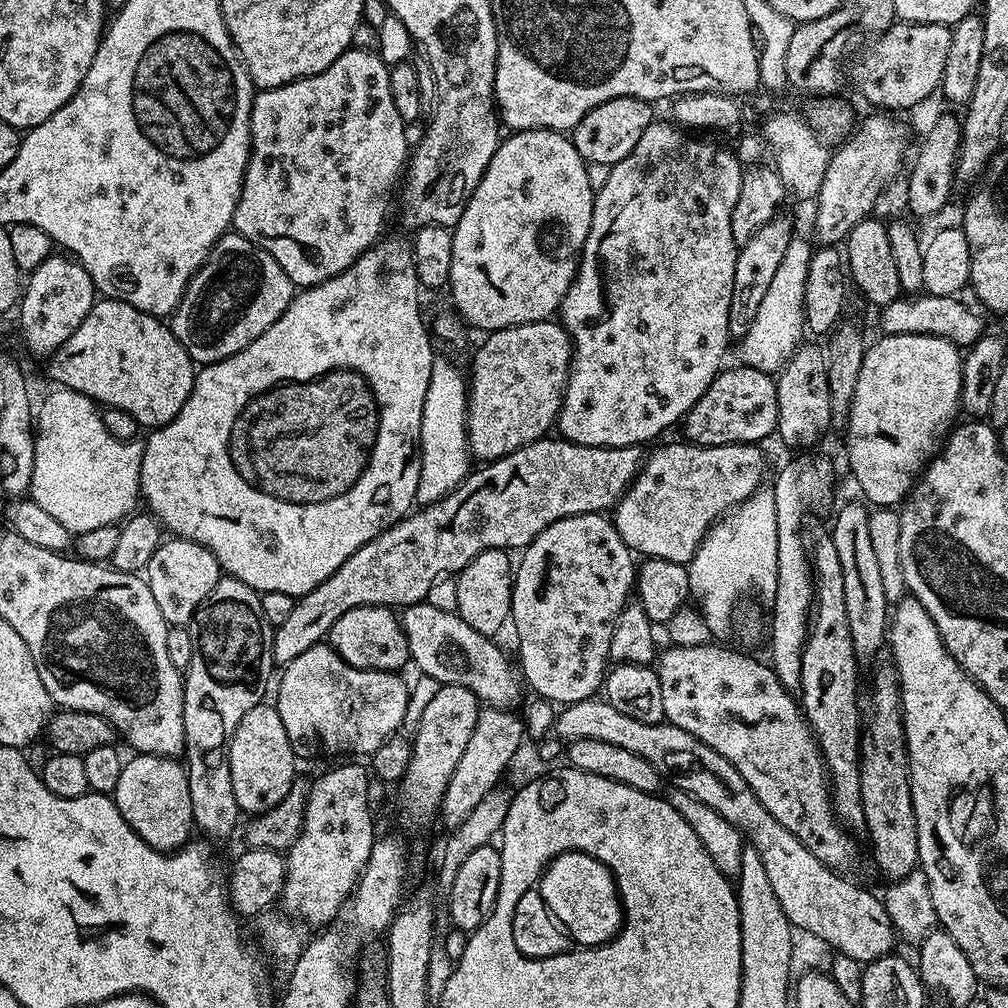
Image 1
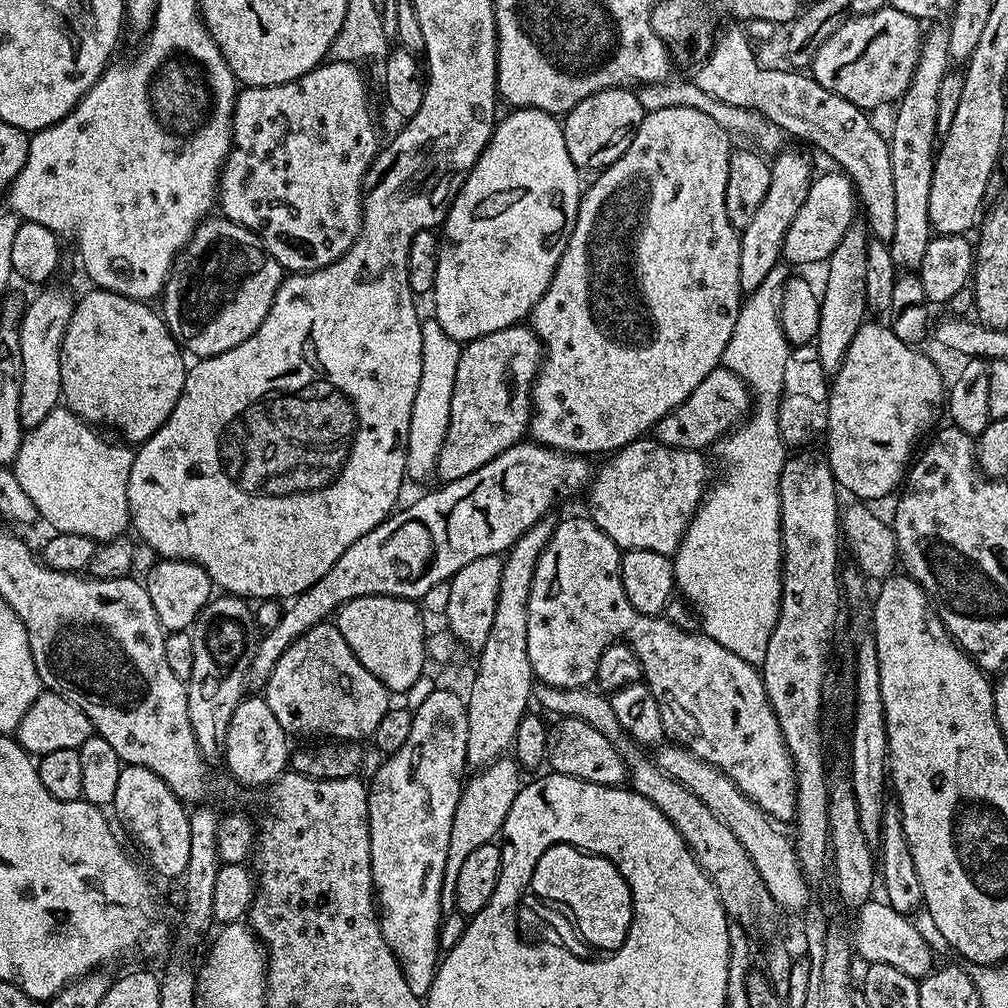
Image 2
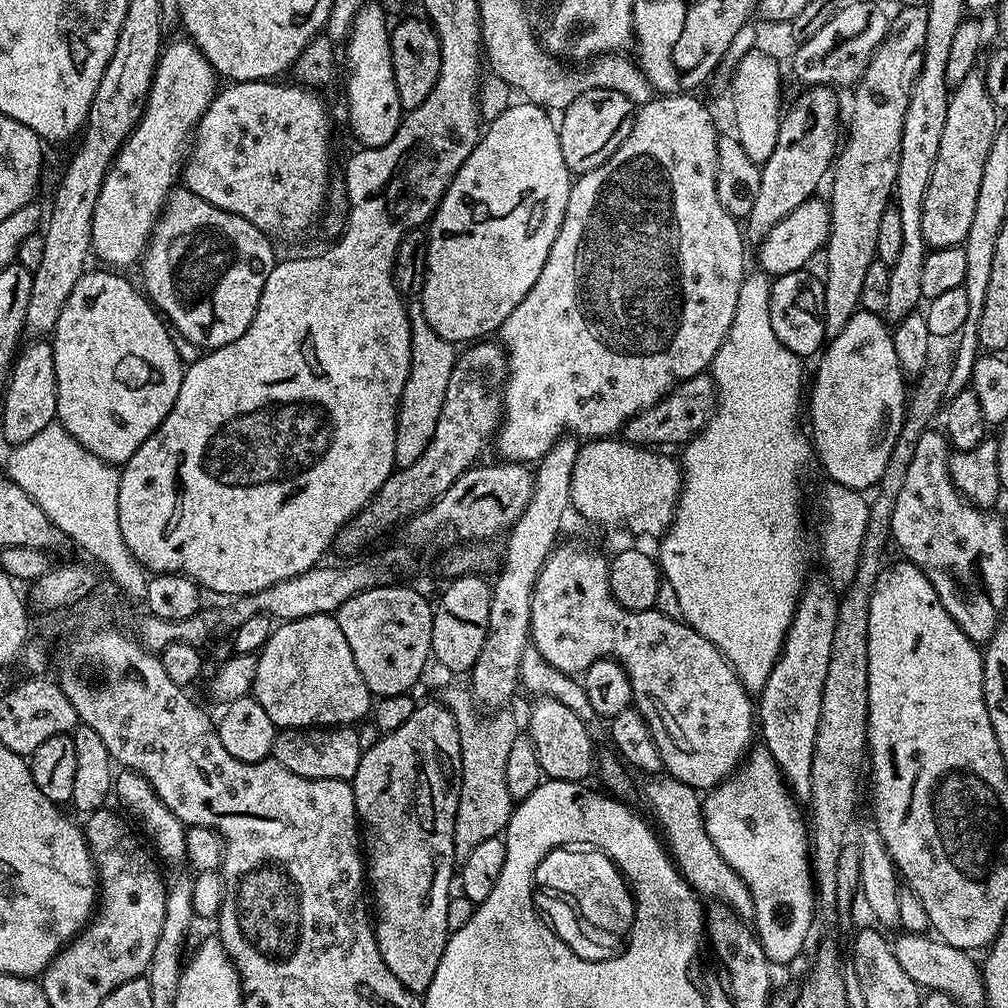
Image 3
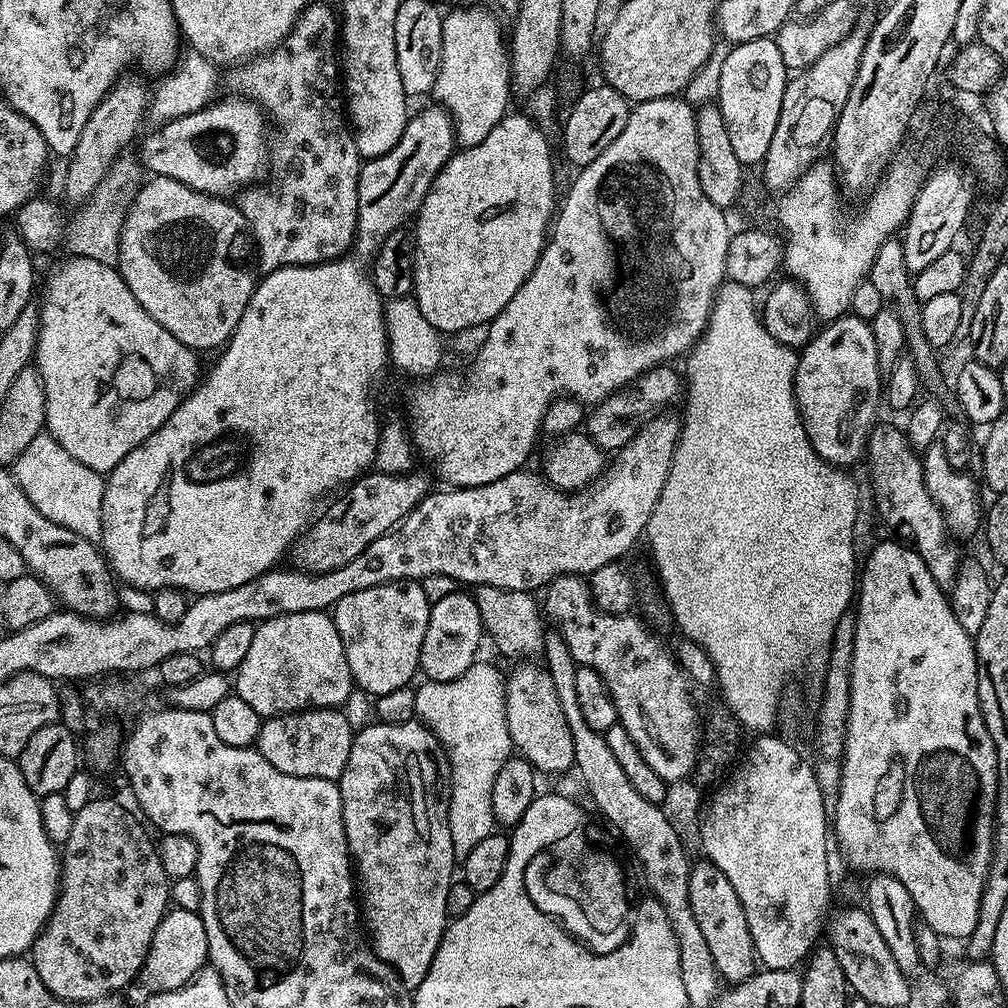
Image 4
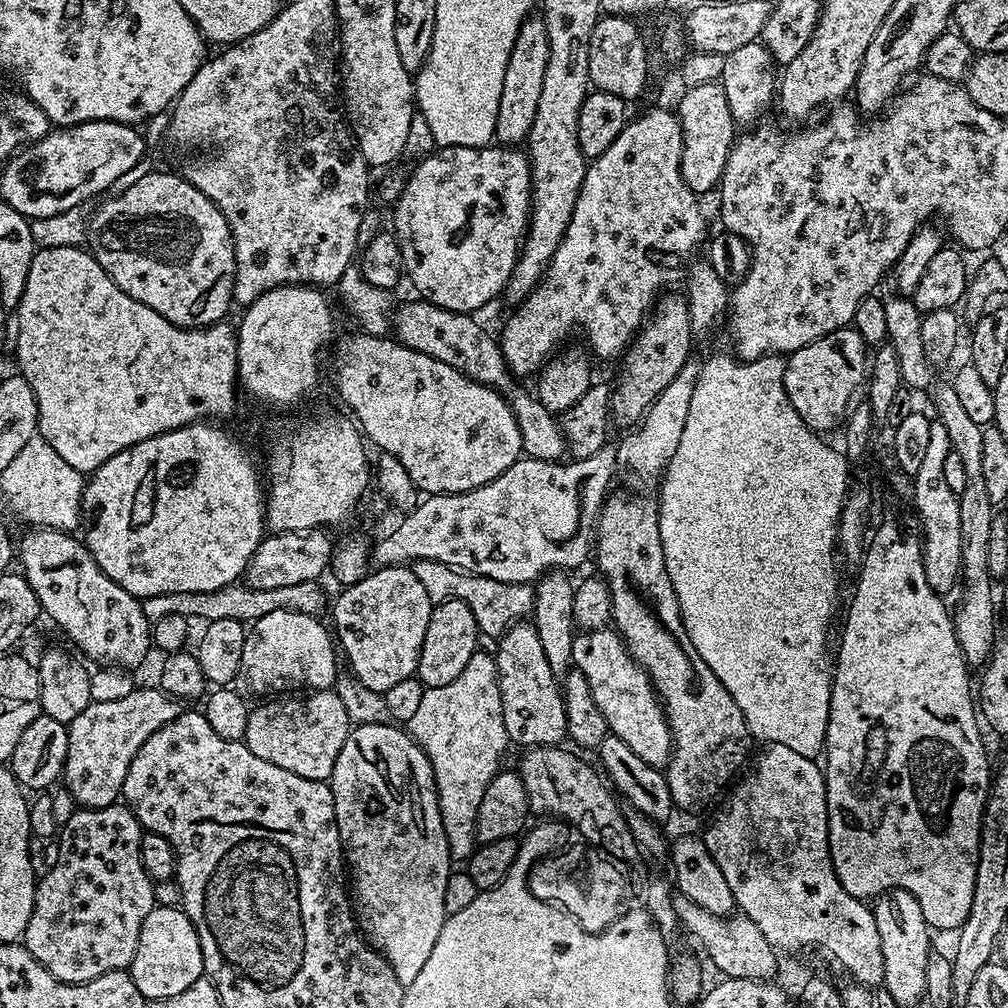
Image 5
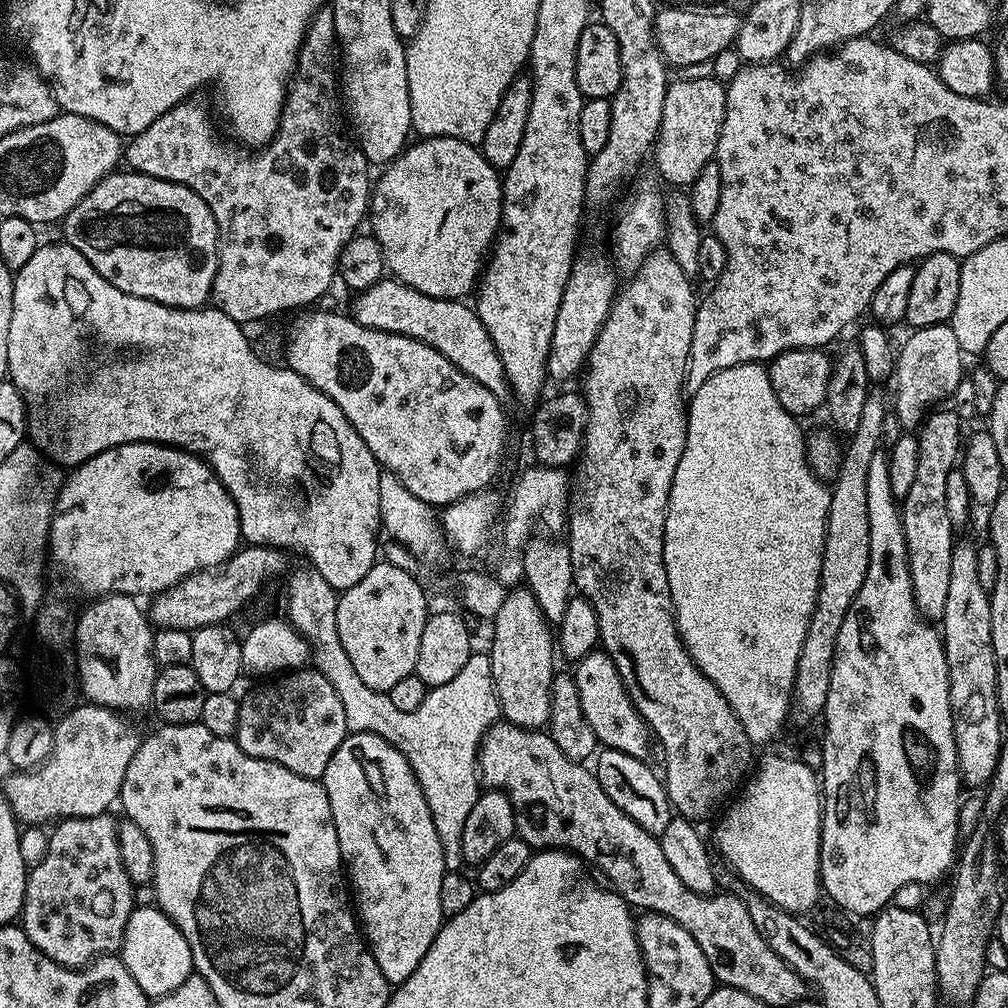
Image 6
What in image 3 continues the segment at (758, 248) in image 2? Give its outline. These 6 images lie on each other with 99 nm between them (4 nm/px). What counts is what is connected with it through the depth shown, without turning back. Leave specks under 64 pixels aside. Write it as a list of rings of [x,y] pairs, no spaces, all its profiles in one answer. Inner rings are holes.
[[[808,86],[803,91],[793,102],[792,109],[788,108],[783,113],[774,152],[760,169],[758,198],[754,202],[754,210],[750,210],[746,218],[749,245],[759,245],[766,234],[782,222],[782,218],[817,195],[816,187],[823,180],[825,183],[838,155],[836,123],[840,120],[840,104],[836,101],[837,93],[828,86]]]

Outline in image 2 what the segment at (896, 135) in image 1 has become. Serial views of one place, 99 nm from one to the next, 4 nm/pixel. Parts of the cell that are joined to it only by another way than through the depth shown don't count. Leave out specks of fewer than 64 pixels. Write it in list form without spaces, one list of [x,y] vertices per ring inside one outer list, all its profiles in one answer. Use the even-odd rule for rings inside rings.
[[[832,170],[825,176],[817,175],[810,186],[810,194],[806,194],[806,202],[802,202],[802,210],[798,210],[794,222],[790,222],[790,230],[786,230],[783,259],[789,265],[820,264],[823,265],[834,254],[834,246],[842,242],[842,234],[854,227],[852,220],[858,214],[858,193],[849,177],[843,171]]]

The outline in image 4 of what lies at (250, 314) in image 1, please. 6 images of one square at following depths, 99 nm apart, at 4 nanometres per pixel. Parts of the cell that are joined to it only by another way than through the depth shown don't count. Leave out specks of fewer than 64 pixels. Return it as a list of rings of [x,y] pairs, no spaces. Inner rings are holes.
[[[152,176],[147,182],[141,183],[132,203],[128,205],[124,225],[120,228],[118,271],[126,282],[126,286],[130,286],[130,294],[134,294],[134,298],[138,298],[142,310],[146,310],[146,314],[150,314],[150,318],[154,318],[154,322],[158,322],[166,330],[170,330],[170,334],[174,334],[174,338],[178,338],[178,342],[182,342],[187,348],[193,350],[216,347],[216,349],[219,349],[228,343],[228,339],[234,334],[234,330],[238,326],[238,322],[242,318],[246,306],[250,302],[252,291],[256,289],[258,283],[258,276],[254,271],[254,241],[252,231],[248,228],[246,218],[240,212],[239,207],[235,203],[228,203],[232,202],[219,196],[207,196],[205,192],[194,190],[174,178]]]

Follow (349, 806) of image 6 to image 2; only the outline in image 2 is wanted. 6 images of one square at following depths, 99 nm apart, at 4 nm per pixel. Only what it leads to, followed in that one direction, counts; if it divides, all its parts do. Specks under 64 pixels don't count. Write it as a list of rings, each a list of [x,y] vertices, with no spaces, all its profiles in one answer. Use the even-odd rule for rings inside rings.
[[[434,690],[422,706],[418,706],[412,713],[412,725],[410,726],[410,738],[398,751],[391,753],[383,761],[380,769],[373,774],[368,784],[368,829],[370,830],[370,866],[372,867],[372,887],[375,899],[378,901],[378,919],[383,937],[390,946],[402,974],[406,978],[406,986],[414,990],[414,994],[421,998],[427,997],[430,986],[436,977],[436,969],[440,967],[442,949],[440,946],[440,922],[442,913],[440,910],[440,895],[442,894],[442,878],[446,870],[446,854],[450,846],[450,826],[454,822],[454,810],[460,801],[462,785],[466,780],[466,738],[468,737],[468,706],[463,695],[455,696],[452,692],[440,692]]]

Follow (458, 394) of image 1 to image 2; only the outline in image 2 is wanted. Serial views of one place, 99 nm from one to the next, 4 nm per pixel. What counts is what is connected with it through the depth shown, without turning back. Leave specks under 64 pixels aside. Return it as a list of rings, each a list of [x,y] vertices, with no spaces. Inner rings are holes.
[[[435,318],[421,323],[422,330],[422,378],[418,378],[418,394],[410,406],[410,434],[406,438],[406,476],[409,481],[424,480],[436,470],[438,450],[446,442],[446,430],[450,426],[450,398],[454,395],[454,374],[458,374],[458,358],[461,341],[450,338]]]

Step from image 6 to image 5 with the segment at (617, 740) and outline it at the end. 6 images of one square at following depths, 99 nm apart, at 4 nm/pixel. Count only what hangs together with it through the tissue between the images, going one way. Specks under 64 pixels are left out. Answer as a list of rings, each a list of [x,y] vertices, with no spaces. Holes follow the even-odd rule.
[[[608,626],[581,631],[574,638],[572,663],[586,676],[586,682],[590,684],[590,694],[594,696],[598,710],[602,710],[602,718],[606,718],[609,733],[622,738],[622,742],[626,742],[626,746],[630,746],[630,750],[634,750],[634,754],[642,758],[642,762],[663,769],[672,755],[672,732],[668,729],[668,719],[664,716],[664,705],[660,703],[656,689],[648,681],[644,669],[628,653],[627,646],[620,639],[620,633]]]

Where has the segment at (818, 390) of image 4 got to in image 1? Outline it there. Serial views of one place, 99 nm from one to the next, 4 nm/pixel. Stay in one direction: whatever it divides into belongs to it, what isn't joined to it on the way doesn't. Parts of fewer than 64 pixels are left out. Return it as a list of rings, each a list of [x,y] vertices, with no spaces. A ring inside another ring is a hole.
[[[884,334],[881,337],[881,340],[876,340],[873,344],[871,341],[865,347],[862,368],[858,370],[858,380],[854,382],[854,392],[850,402],[850,414],[848,415],[848,426],[846,429],[846,435],[848,435],[848,468],[852,471],[852,476],[856,479],[857,486],[864,491],[865,498],[863,497],[863,499],[869,505],[896,506],[912,491],[913,484],[916,483],[920,473],[924,471],[928,461],[940,451],[948,433],[953,431],[955,424],[952,423],[956,420],[956,412],[959,413],[961,411],[960,391],[962,390],[962,366],[964,361],[961,349],[941,336],[919,336],[918,334],[894,336]]]

